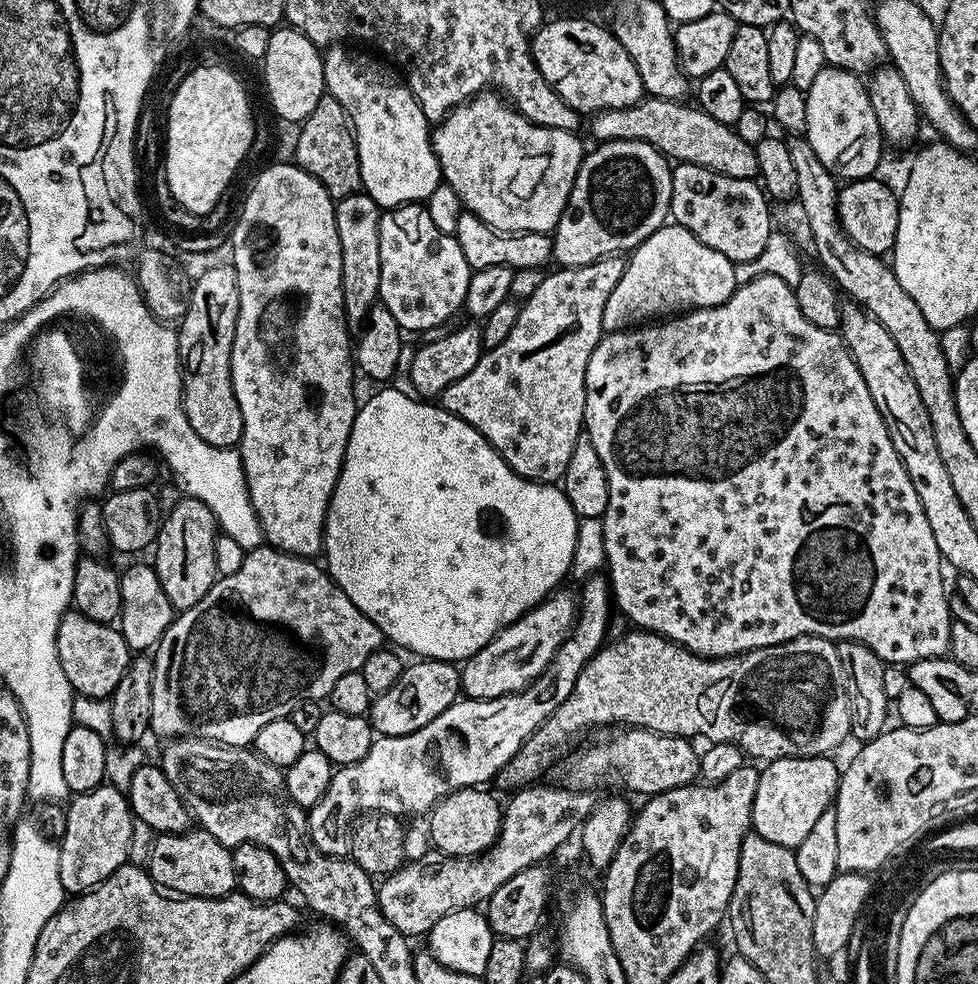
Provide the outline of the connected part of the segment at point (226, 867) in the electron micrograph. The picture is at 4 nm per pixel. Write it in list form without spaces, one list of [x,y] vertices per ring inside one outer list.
[[[203,830],[157,835],[152,841],[146,867],[152,881],[172,894],[218,898],[237,891],[232,849]]]

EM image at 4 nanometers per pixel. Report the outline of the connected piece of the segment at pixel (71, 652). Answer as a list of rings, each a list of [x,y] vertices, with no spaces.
[[[75,610],[65,612],[58,622],[56,649],[58,662],[62,662],[62,670],[66,670],[73,693],[89,696],[90,699],[111,697],[118,682],[122,682],[122,674],[126,674],[128,669],[130,650],[119,627],[88,620]]]

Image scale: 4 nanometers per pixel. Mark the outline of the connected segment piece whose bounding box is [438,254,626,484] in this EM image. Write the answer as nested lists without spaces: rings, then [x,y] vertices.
[[[617,254],[615,256],[601,256],[600,259],[577,268],[560,266],[555,269],[557,272],[551,273],[549,271],[538,286],[538,290],[534,290],[534,294],[530,294],[528,299],[523,301],[518,314],[518,322],[514,322],[506,342],[502,342],[502,346],[497,348],[487,349],[481,355],[478,366],[474,366],[474,370],[470,370],[470,374],[466,374],[466,378],[446,386],[446,390],[438,397],[441,408],[445,408],[447,412],[458,418],[462,418],[462,422],[470,422],[470,426],[474,426],[474,430],[478,430],[478,434],[482,434],[482,438],[486,438],[486,442],[490,442],[490,446],[494,446],[494,450],[498,450],[498,454],[512,467],[513,472],[516,472],[522,478],[542,484],[550,484],[563,477],[566,462],[570,462],[570,454],[574,454],[574,442],[582,435],[582,429],[584,428],[586,362],[590,362],[590,354],[594,354],[594,346],[598,346],[601,336],[605,333],[602,326],[602,310],[606,310],[606,298],[610,298],[610,290],[614,290],[614,286],[618,286],[618,282],[622,282],[625,263],[625,257]]]

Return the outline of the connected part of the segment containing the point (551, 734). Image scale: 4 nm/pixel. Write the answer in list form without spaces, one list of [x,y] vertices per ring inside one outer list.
[[[631,631],[626,633],[625,636],[618,637],[613,644],[612,641],[605,643],[604,647],[594,654],[594,658],[590,658],[590,662],[586,662],[582,674],[578,674],[578,678],[574,682],[574,690],[570,694],[570,698],[566,698],[566,702],[562,702],[562,706],[558,706],[558,710],[554,710],[554,714],[550,714],[550,718],[546,718],[546,722],[542,722],[542,726],[538,726],[538,730],[534,730],[534,734],[530,734],[530,738],[526,738],[526,742],[520,747],[518,754],[514,754],[514,758],[510,758],[508,765],[497,774],[494,781],[495,787],[519,790],[537,783],[543,777],[540,775],[547,768],[554,767],[556,763],[557,767],[573,751],[574,745],[577,743],[575,740],[583,732],[588,732],[591,728],[604,728],[607,724],[616,724],[612,726],[627,726],[630,728],[645,728],[651,732],[670,734],[671,736],[686,736],[689,738],[705,736],[705,741],[714,744],[736,744],[743,750],[745,757],[752,758],[752,756],[757,756],[760,762],[781,760],[791,756],[827,756],[835,753],[835,748],[844,739],[846,741],[849,739],[852,731],[852,702],[848,698],[848,677],[840,661],[840,656],[836,652],[836,644],[831,640],[823,640],[820,636],[802,635],[774,646],[755,648],[749,652],[740,652],[736,656],[709,658],[694,654],[689,648],[683,648],[681,644],[675,644],[672,640],[666,639],[665,636],[659,636],[657,632]]]

